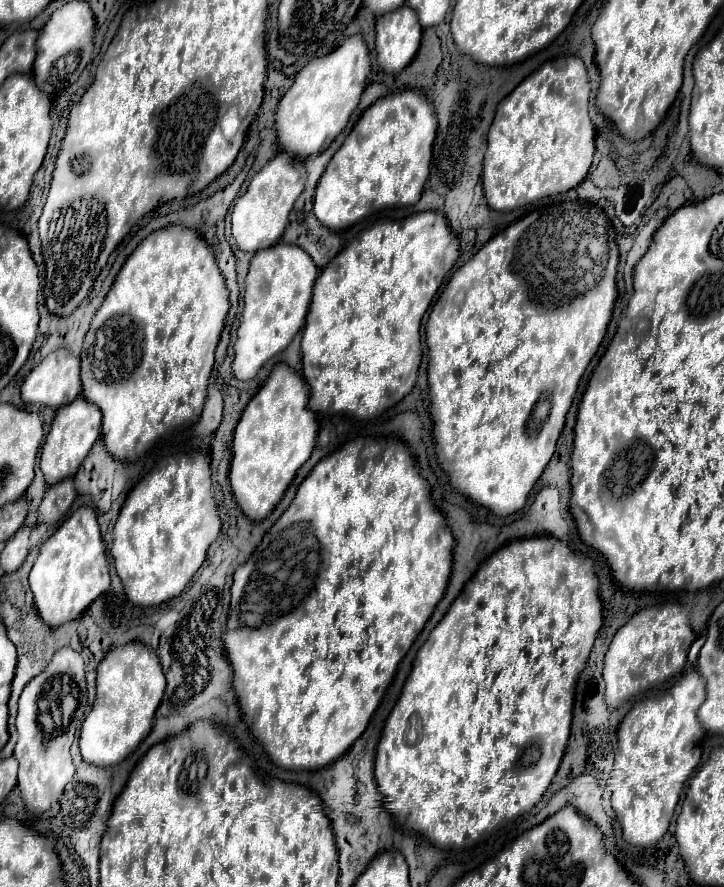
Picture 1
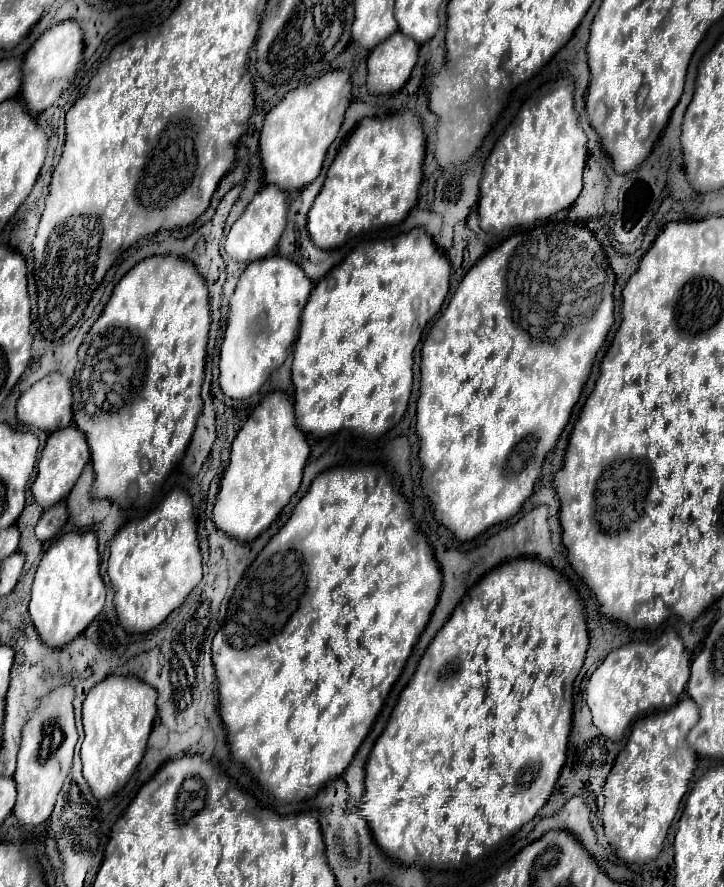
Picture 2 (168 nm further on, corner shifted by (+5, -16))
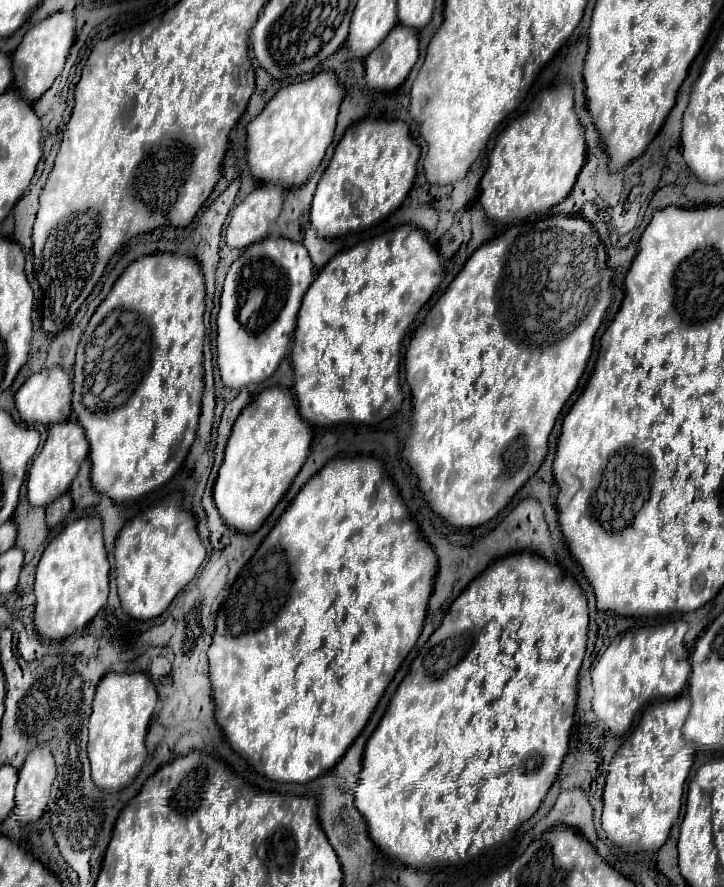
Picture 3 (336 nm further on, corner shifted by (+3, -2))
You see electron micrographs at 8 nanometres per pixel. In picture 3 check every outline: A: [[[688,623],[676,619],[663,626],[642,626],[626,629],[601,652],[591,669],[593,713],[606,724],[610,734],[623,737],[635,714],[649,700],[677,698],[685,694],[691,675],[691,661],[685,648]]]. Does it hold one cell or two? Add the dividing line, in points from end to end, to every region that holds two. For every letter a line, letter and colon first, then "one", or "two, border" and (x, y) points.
A: one

